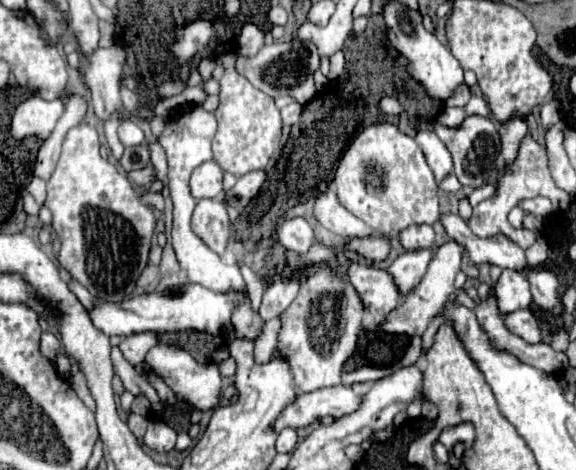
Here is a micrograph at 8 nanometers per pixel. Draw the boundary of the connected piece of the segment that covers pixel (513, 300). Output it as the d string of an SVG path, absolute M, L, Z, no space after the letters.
M503 270L495 284L495 294L499 302L499 310L503 314L515 312L531 306L531 290L529 280L523 270Z

